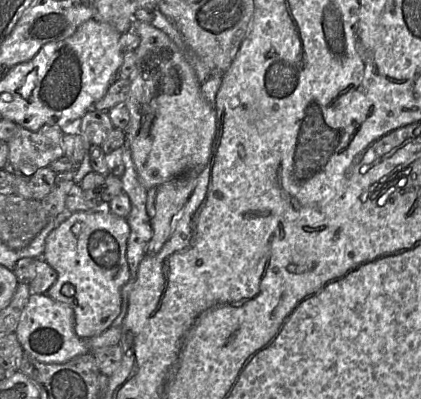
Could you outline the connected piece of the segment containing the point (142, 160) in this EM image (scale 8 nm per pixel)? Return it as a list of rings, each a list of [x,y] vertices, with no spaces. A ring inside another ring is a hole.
[[[136,19],[131,29],[139,36],[140,44],[135,50],[136,69],[125,101],[130,120],[123,131],[138,179],[149,190],[185,173],[203,170],[211,155],[217,116],[215,107],[202,95],[195,70],[169,36]]]

